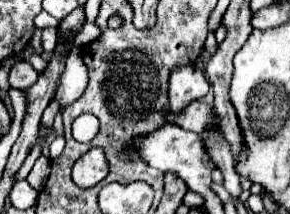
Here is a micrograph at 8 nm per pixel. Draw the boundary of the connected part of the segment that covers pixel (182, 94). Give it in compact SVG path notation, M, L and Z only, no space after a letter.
M181 66L171 72L169 78L169 102L173 112L181 112L185 104L201 100L209 92L211 84L205 78L205 72L197 66Z

